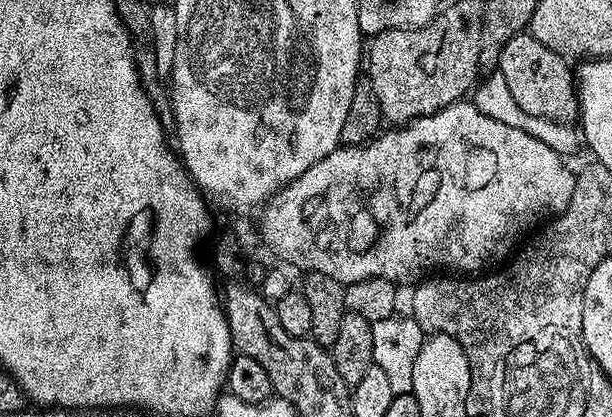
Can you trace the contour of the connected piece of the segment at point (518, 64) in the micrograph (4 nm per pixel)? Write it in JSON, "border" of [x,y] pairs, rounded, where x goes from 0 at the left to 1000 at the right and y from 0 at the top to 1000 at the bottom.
{"border":[[[864,77],[840,84],[830,106],[824,106],[810,168],[822,177],[830,218],[863,278],[900,283],[905,293],[926,297],[944,283],[941,177],[933,151],[902,125],[902,115],[889,115],[889,106]]]}

